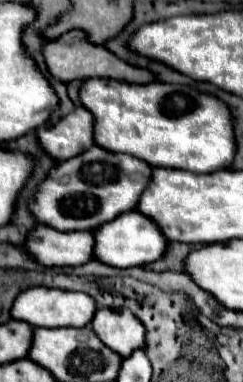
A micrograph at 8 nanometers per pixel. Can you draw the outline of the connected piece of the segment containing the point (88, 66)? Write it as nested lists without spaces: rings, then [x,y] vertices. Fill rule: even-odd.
[[[70,31],[64,33],[60,39],[50,41],[44,47],[44,57],[50,73],[62,81],[72,81],[72,79],[90,79],[90,77],[102,77],[102,79],[118,79],[118,81],[128,81],[128,83],[148,83],[156,81],[156,75],[150,69],[134,67],[114,55],[110,49],[104,45],[94,45],[88,41],[88,37],[82,31]]]

